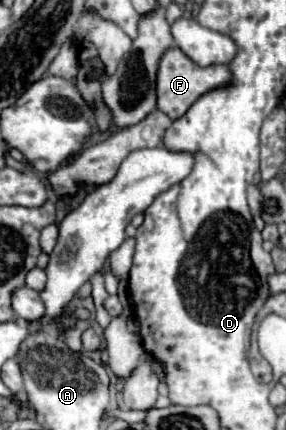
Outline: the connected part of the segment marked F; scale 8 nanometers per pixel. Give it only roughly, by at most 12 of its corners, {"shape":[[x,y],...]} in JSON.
{"shape":[[179,48],[161,56],[157,108],[181,118],[229,84],[227,66],[195,66]]}

